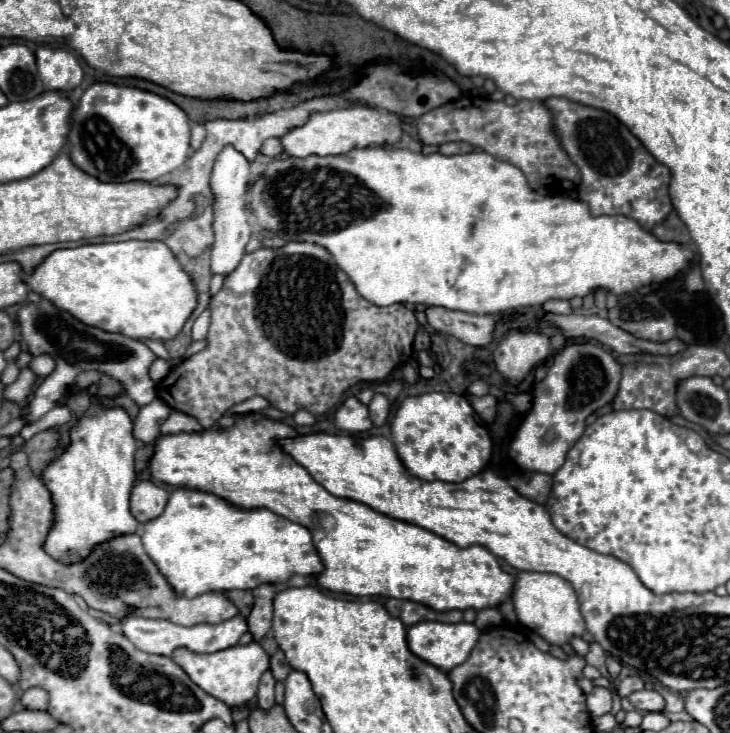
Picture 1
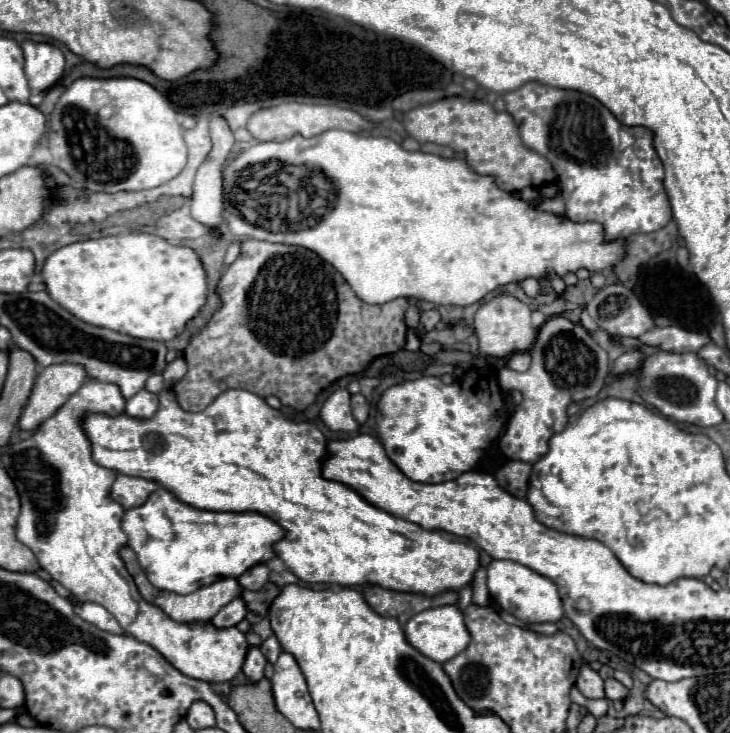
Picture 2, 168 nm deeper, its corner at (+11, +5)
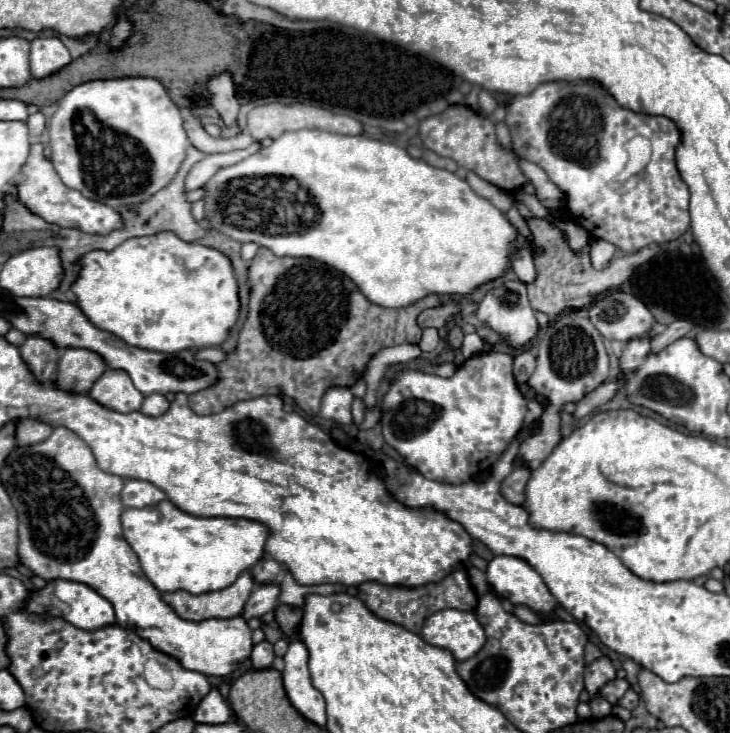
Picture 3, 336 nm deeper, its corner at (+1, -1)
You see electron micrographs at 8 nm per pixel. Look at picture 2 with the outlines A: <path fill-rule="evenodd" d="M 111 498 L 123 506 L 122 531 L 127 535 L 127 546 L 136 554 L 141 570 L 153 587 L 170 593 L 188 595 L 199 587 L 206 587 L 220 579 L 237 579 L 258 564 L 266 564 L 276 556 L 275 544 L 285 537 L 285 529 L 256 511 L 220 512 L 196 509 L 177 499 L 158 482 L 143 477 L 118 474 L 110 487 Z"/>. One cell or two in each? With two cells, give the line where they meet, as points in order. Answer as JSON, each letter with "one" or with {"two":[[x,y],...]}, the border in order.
{"A":{"two":[[159,485],[138,506],[125,510]]}}

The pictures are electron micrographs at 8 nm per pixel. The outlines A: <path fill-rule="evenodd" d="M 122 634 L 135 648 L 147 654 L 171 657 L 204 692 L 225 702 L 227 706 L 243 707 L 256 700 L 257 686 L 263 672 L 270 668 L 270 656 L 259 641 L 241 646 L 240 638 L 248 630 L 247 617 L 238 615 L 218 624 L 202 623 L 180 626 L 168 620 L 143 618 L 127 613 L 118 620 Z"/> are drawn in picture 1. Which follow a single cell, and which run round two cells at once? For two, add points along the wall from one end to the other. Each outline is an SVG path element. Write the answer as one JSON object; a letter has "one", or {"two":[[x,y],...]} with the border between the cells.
{"A":{"two":[[238,644],[210,653],[178,646],[171,656]]}}

